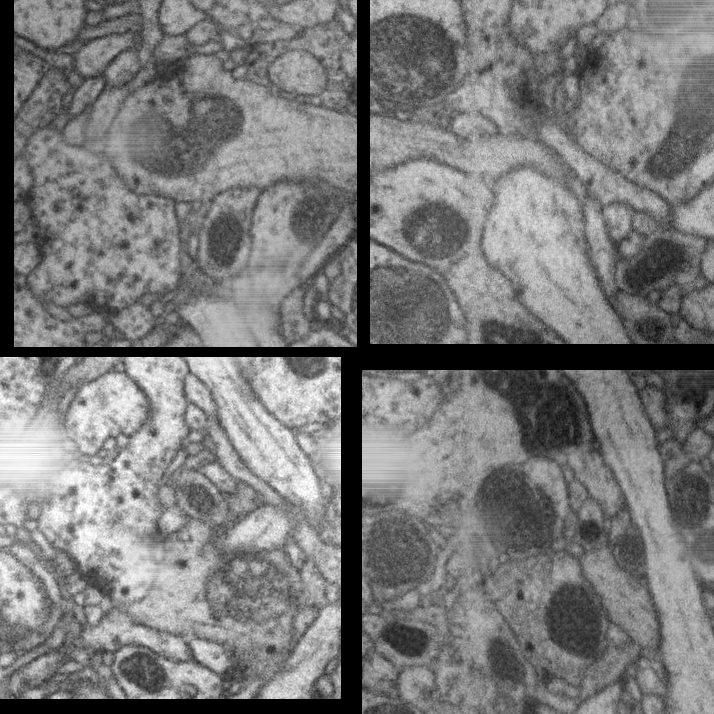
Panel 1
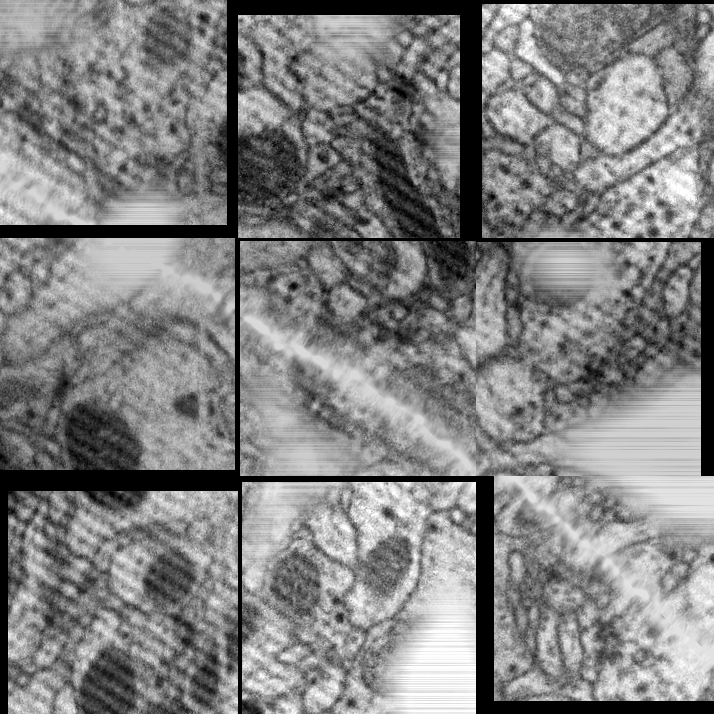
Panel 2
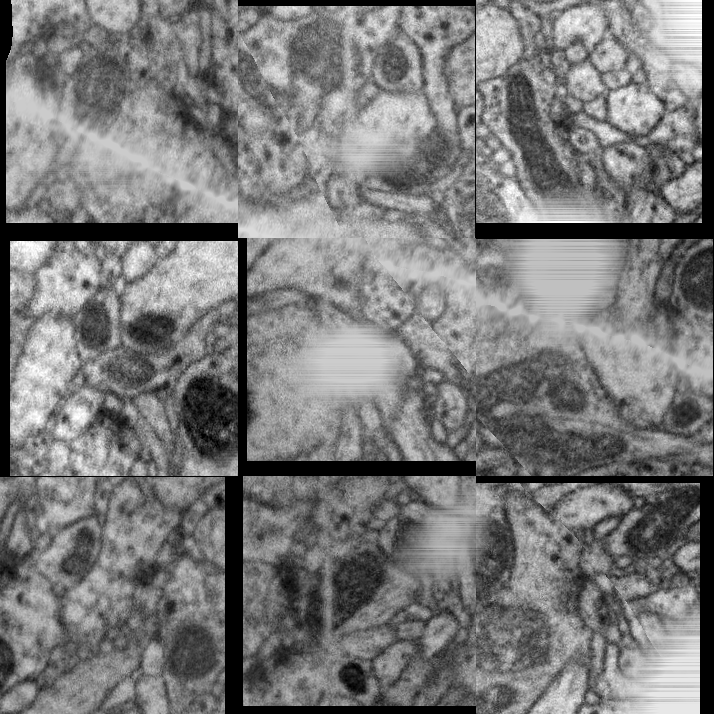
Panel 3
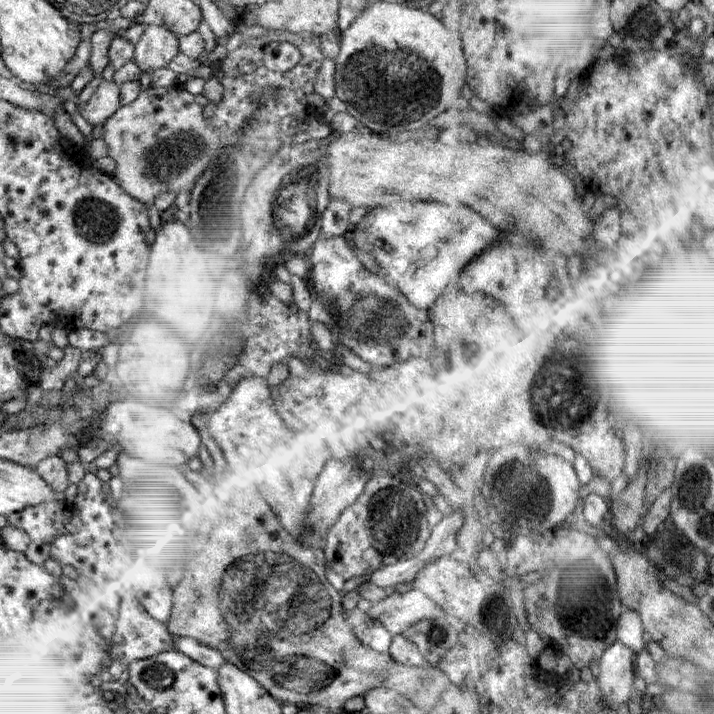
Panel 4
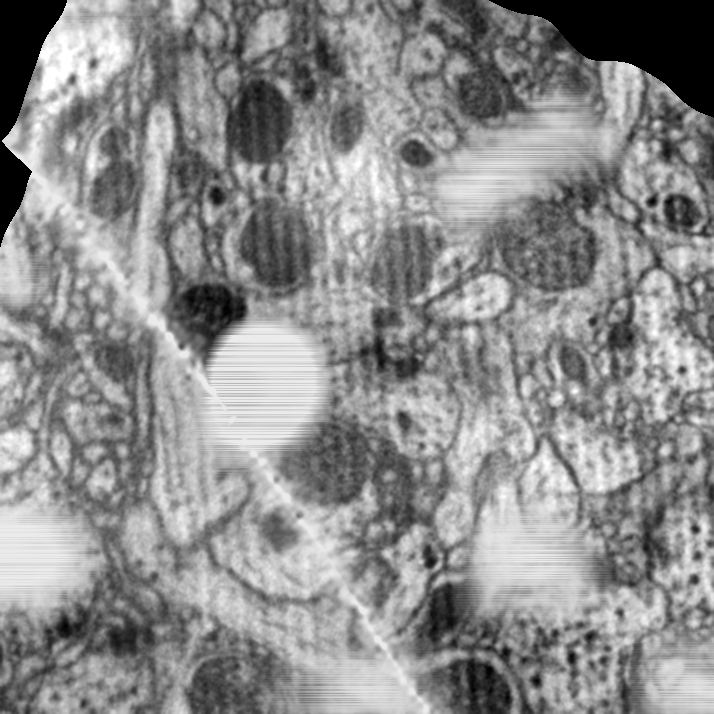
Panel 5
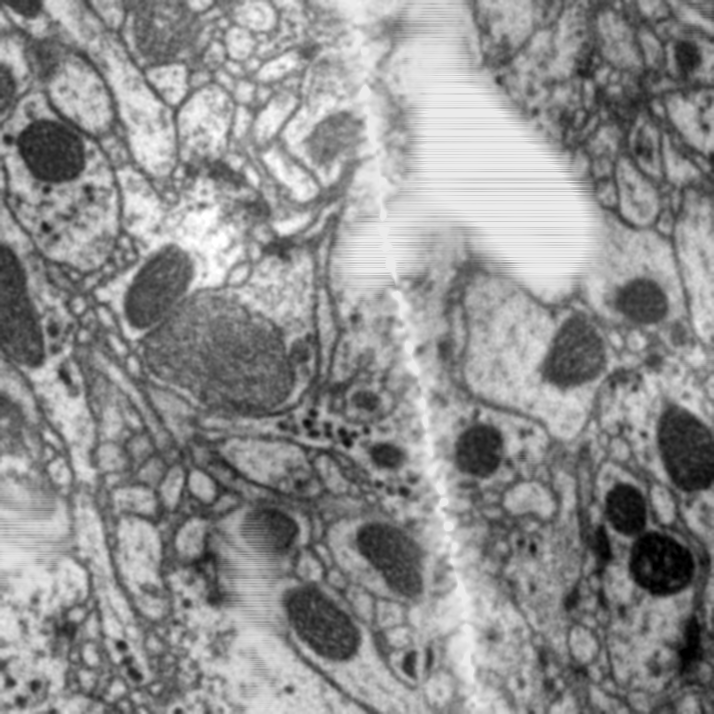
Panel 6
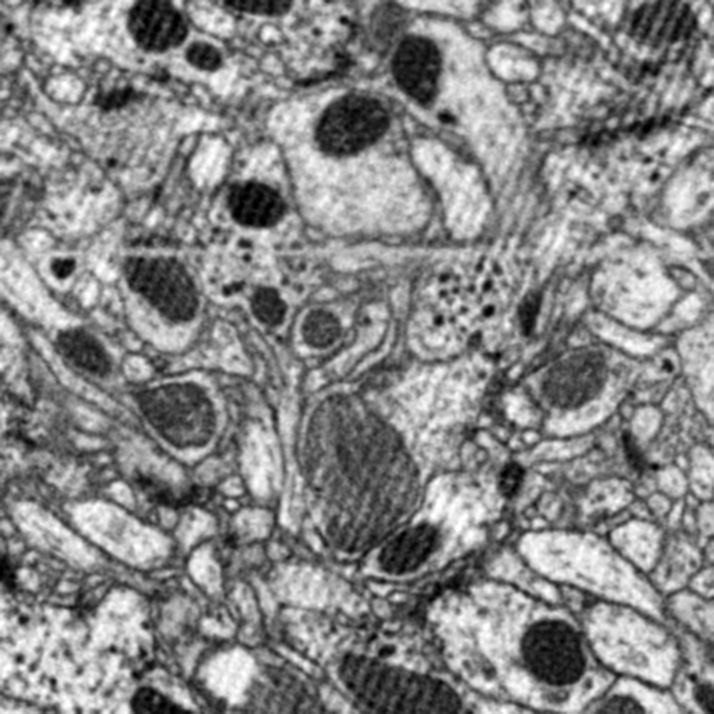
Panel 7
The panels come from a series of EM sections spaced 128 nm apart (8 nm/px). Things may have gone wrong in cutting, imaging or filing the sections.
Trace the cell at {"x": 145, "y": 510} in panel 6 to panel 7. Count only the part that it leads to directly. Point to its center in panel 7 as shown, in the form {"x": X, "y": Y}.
{"x": 204, "y": 566}

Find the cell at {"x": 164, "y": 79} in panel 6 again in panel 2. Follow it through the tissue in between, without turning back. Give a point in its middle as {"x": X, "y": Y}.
{"x": 512, "y": 116}

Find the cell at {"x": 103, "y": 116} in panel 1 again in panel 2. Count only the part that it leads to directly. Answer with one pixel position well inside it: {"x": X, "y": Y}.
{"x": 563, "y": 148}

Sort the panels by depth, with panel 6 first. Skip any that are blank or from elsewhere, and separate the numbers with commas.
6, 7, 3, 2, 4, 5, 1

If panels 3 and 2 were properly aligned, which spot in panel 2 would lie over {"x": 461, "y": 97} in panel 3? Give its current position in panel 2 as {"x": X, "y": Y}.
{"x": 303, "y": 104}

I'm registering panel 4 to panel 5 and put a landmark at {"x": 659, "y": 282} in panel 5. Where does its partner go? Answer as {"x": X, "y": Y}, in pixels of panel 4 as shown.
{"x": 152, "y": 603}

